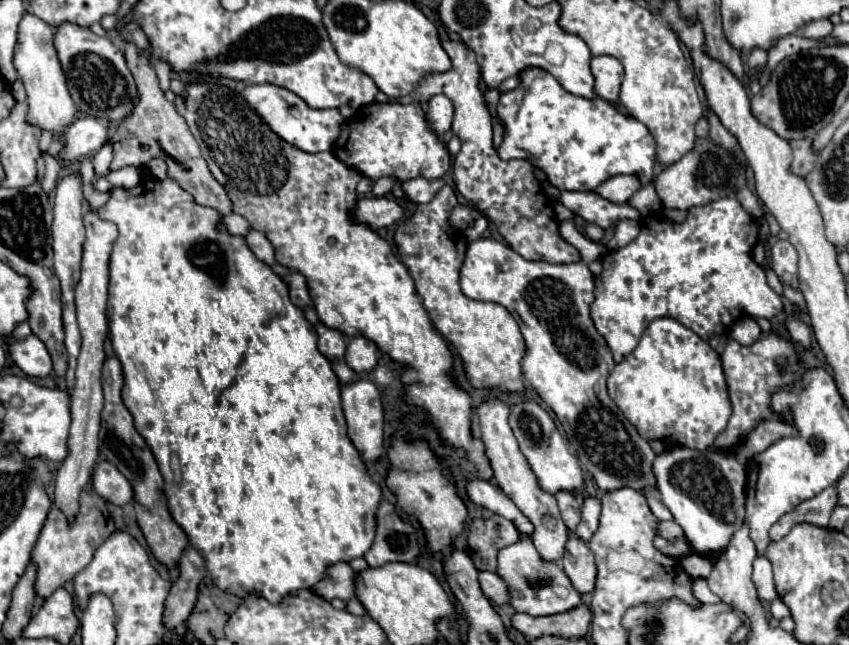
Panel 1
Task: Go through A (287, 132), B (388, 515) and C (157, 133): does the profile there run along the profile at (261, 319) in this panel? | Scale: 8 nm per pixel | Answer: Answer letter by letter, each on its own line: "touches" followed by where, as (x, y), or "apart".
A: apart
B: touches (374, 528)
C: touches (193, 196)

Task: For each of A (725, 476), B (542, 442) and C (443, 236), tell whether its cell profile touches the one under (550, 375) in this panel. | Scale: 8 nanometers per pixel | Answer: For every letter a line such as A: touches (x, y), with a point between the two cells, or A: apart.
A: touches (653, 471)
B: touches (575, 454)
C: touches (525, 346)

